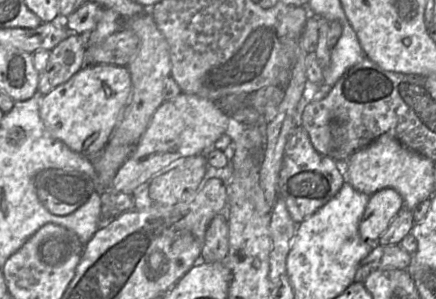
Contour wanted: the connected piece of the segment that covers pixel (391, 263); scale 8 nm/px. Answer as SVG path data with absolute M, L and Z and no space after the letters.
M374 243L369 254L359 263L354 282L364 282L369 274L377 270L407 269L412 255L399 244Z

